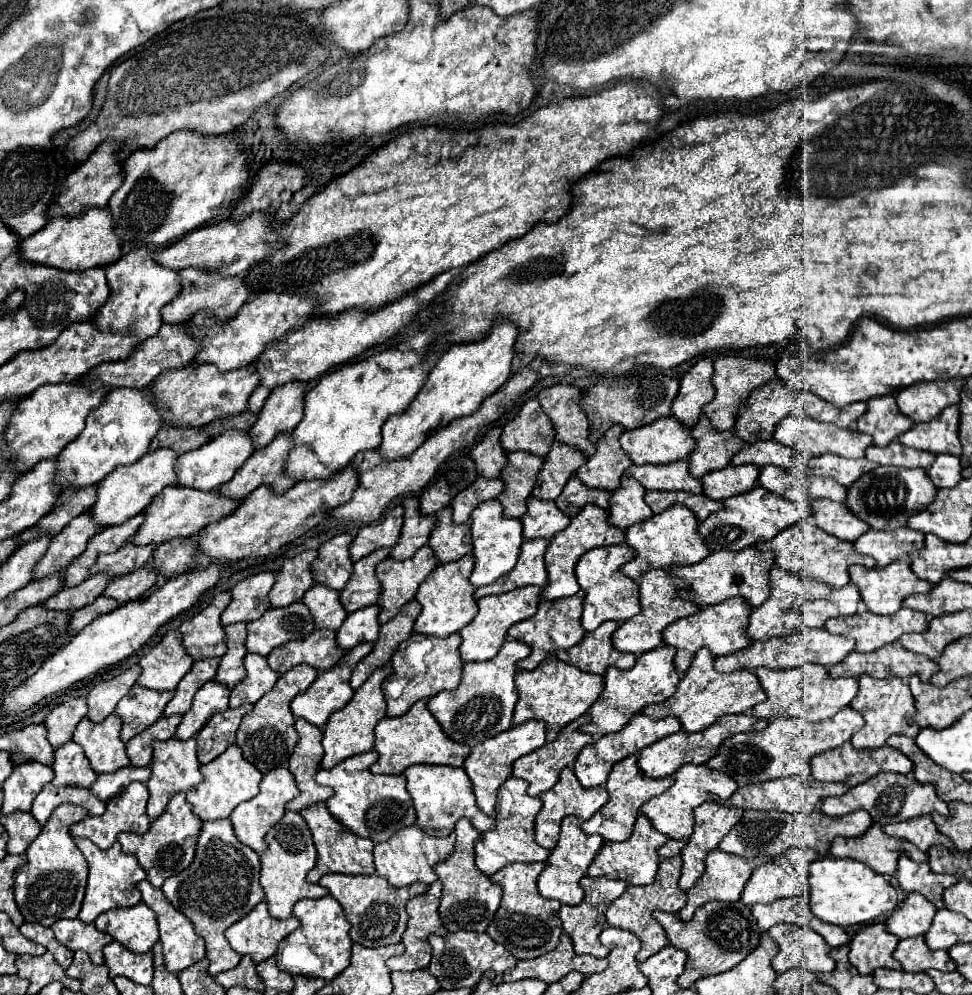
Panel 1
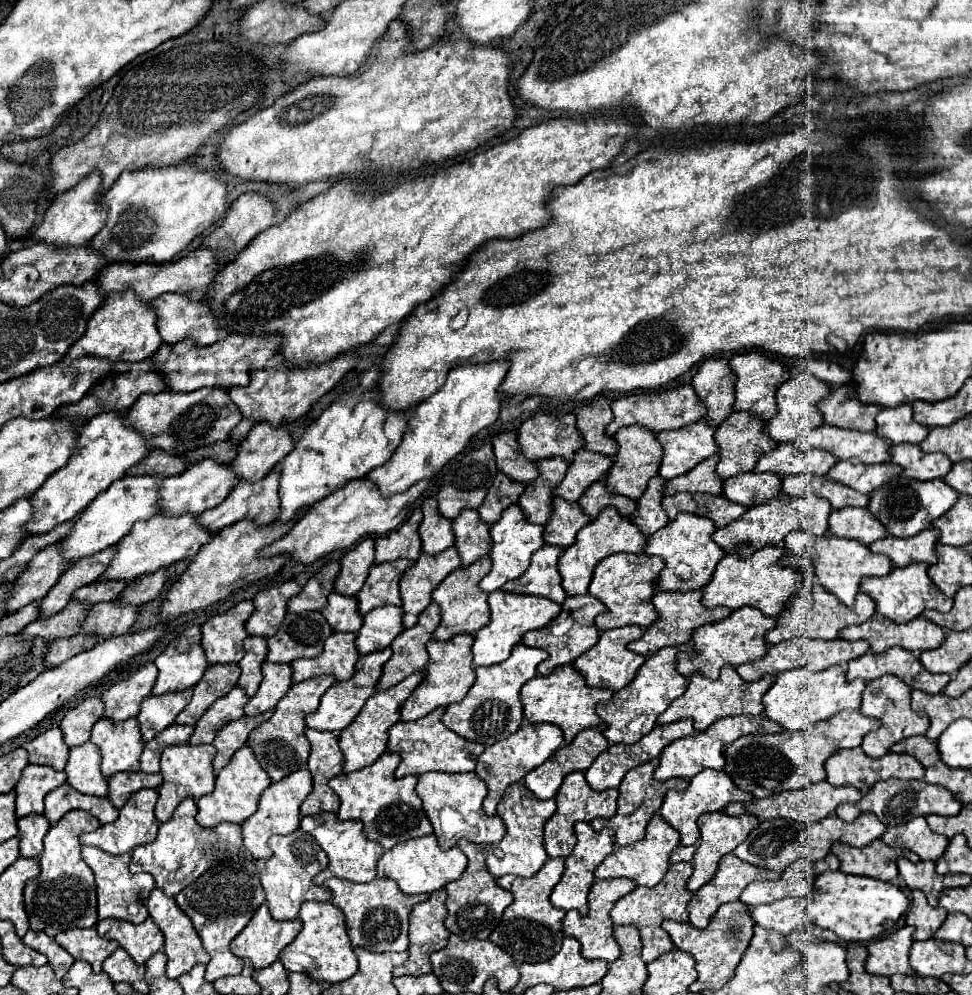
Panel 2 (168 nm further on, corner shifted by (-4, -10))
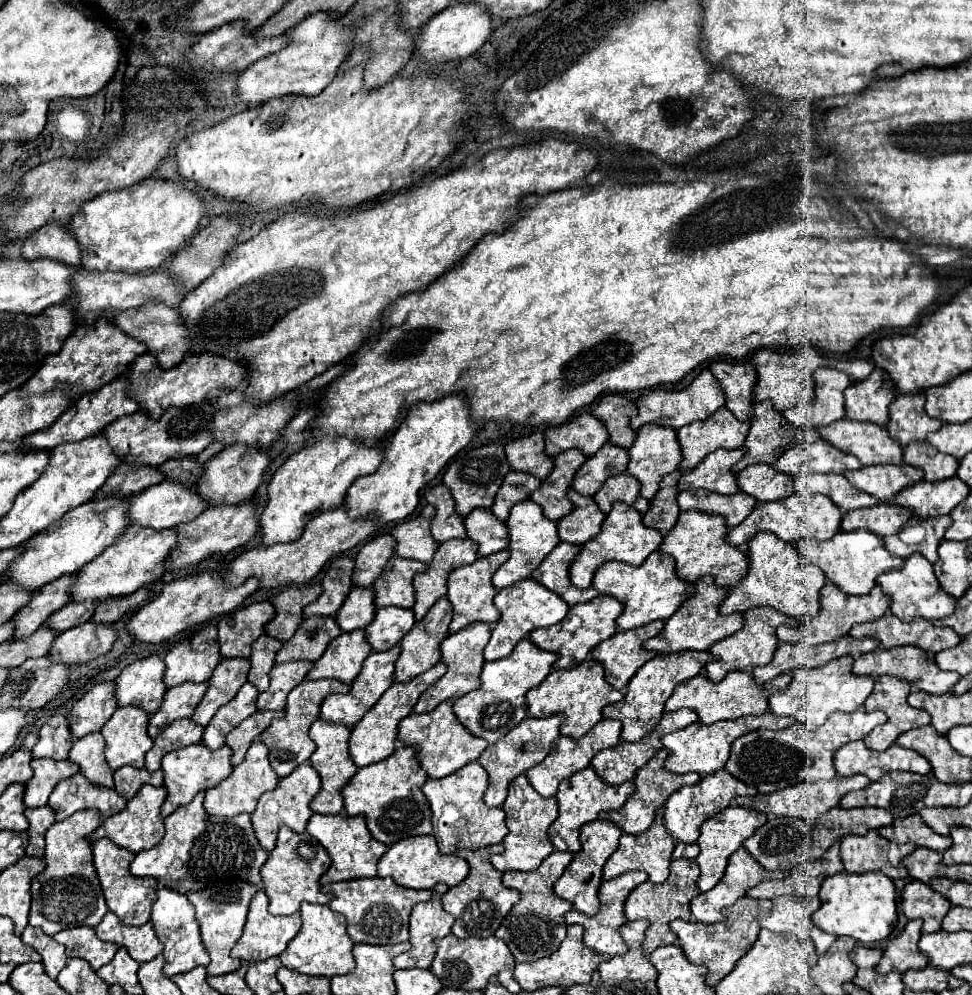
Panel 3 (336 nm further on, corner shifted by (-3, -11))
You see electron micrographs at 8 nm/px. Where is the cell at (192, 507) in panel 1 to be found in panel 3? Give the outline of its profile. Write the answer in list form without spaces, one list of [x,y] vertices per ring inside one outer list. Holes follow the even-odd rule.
[[[129,525],[127,531],[119,537],[117,543],[109,545],[99,557],[95,557],[91,563],[87,563],[79,571],[79,579],[75,587],[71,589],[75,601],[93,601],[93,599],[109,599],[109,597],[121,597],[135,593],[135,589],[141,589],[165,573],[165,557],[173,553],[175,547],[175,529],[167,531],[155,531],[141,525]]]

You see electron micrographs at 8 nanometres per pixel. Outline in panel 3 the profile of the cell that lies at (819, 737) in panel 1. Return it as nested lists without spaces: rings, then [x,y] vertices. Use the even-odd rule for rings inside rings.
[[[853,711],[853,713],[831,713],[821,727],[807,727],[793,723],[783,731],[751,731],[731,745],[731,757],[725,769],[745,785],[753,785],[759,793],[773,793],[777,789],[801,783],[833,779],[833,753],[845,743],[863,739],[871,729],[883,725],[887,717],[883,711]]]

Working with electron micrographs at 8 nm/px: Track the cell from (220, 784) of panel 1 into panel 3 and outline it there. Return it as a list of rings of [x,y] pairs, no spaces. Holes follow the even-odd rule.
[[[259,739],[253,741],[247,755],[245,755],[245,761],[241,765],[233,767],[231,775],[227,779],[223,779],[217,787],[205,791],[205,803],[203,803],[205,811],[215,817],[235,817],[241,813],[253,813],[259,797],[265,791],[273,791],[279,783],[279,777],[271,769],[267,755],[269,755],[269,749]]]

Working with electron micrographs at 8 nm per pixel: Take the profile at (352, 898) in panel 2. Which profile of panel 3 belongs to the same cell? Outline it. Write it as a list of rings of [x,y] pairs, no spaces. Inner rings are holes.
[[[353,879],[331,885],[333,899],[329,907],[339,911],[347,919],[347,933],[353,943],[371,943],[371,945],[395,945],[409,939],[409,913],[415,903],[431,899],[431,891],[403,889],[393,883],[393,879]]]

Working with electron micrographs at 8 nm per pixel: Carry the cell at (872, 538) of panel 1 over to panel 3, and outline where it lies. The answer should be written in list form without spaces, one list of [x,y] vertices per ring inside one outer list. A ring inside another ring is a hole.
[[[913,517],[899,531],[899,535],[883,537],[883,545],[897,557],[907,559],[913,553],[921,553],[927,557],[929,563],[937,561],[937,547],[951,525],[951,517],[931,517],[931,519],[919,519]]]

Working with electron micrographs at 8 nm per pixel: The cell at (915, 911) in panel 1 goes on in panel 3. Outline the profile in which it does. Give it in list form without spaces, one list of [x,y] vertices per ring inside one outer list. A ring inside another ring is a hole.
[[[921,881],[905,885],[901,895],[901,909],[907,919],[923,919],[921,933],[935,933],[941,929],[941,921],[947,915],[951,903]]]

